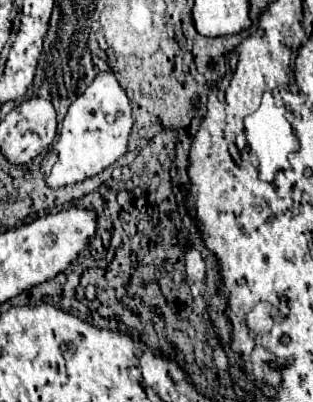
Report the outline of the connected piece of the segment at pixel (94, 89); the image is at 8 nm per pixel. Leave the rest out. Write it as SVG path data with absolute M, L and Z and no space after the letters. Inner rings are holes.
M101 71L85 89L85 93L71 103L63 119L59 141L55 143L57 163L53 165L51 173L45 175L47 185L49 187L73 185L113 165L127 151L131 127L133 127L131 103L125 89L121 87L113 71Z

